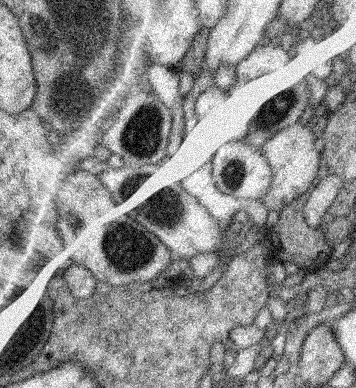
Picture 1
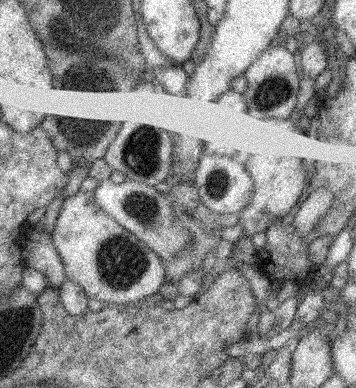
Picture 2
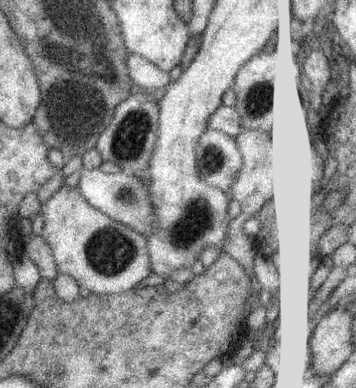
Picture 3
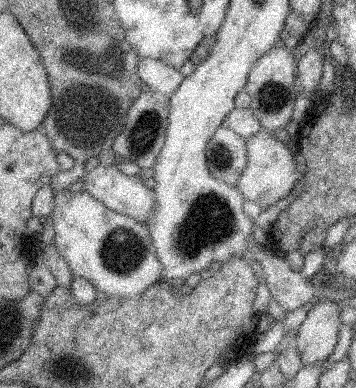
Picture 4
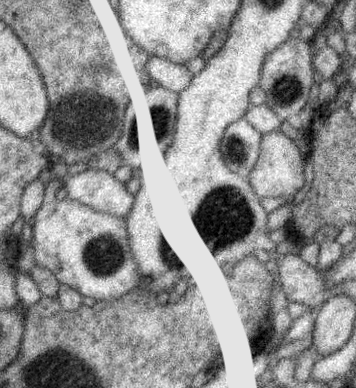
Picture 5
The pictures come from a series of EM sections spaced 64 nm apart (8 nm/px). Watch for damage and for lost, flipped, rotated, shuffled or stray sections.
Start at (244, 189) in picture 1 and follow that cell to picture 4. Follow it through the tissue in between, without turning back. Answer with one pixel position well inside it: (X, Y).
(227, 158)

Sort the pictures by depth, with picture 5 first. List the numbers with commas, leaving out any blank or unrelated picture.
5, 4, 3, 2, 1

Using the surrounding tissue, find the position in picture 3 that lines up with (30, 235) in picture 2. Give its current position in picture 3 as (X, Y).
(20, 225)

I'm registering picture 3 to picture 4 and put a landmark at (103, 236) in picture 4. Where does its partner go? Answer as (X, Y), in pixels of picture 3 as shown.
(90, 235)

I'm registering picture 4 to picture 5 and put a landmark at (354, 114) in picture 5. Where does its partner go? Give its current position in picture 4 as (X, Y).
(343, 117)

